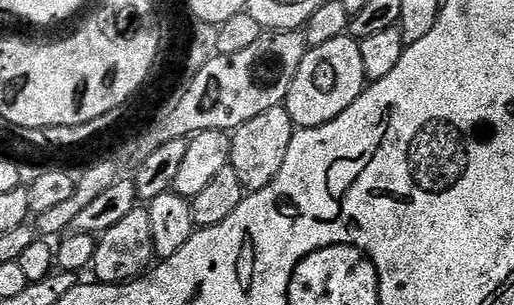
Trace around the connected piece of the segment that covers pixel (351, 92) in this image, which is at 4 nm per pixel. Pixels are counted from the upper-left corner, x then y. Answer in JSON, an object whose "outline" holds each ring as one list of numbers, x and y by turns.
{"outline":[[343,36,328,40,328,44,307,49,284,103,295,127,307,130,313,126,323,126,340,116,340,112,344,112,344,108,348,108,348,104,352,104,366,89,368,79,358,44,359,39]]}

